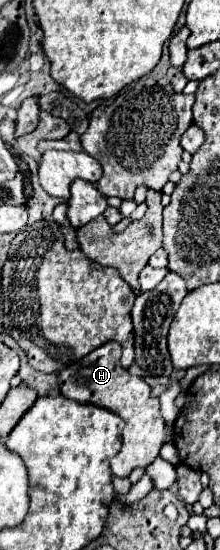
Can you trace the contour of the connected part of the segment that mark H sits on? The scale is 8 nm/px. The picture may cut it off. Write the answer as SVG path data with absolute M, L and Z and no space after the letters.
M106 342L82 360L74 362L66 370L60 372L60 390L66 398L76 402L90 402L102 408L108 408L124 418L126 428L122 430L122 450L112 458L112 472L114 476L126 478L132 468L140 466L146 468L160 452L162 444L170 436L170 428L166 426L164 418L160 416L160 402L152 398L152 388L140 378L130 374L120 364L120 344Z

